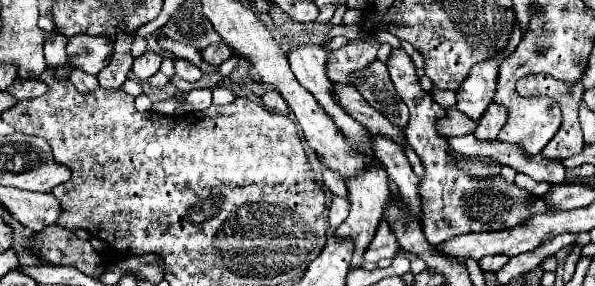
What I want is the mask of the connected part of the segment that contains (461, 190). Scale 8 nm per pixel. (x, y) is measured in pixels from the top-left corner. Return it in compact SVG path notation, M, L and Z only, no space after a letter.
M393 50L389 58L389 74L395 84L397 94L409 108L409 122L405 126L405 136L409 146L417 152L425 166L425 178L421 180L423 198L423 232L429 244L437 246L457 234L487 232L487 230L507 230L537 214L549 214L551 206L527 190L503 180L501 174L491 174L487 178L475 178L457 166L457 160L447 152L449 140L439 134L437 122L445 118L445 108L441 108L427 92L421 90L415 66L405 50Z

